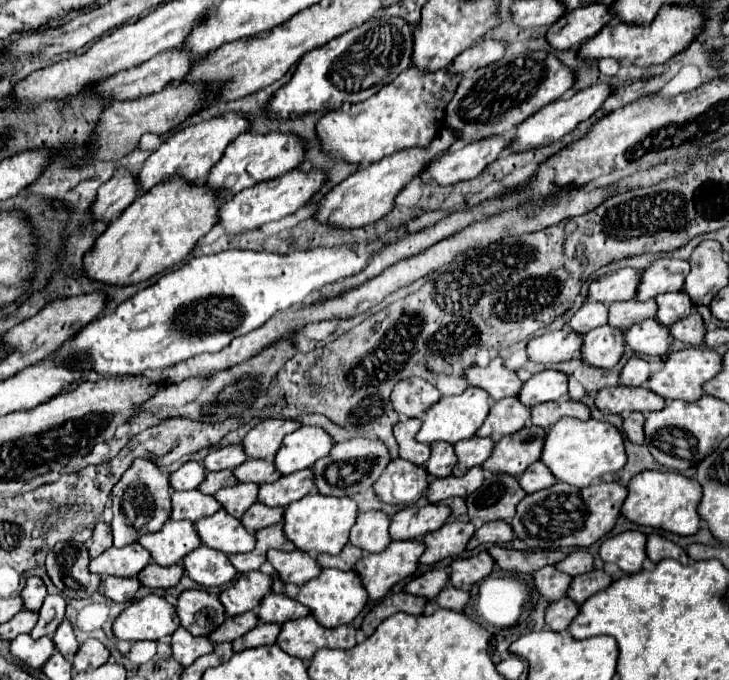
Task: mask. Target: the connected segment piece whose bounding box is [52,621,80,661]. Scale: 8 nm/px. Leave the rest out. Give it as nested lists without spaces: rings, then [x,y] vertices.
[[[64,621],[58,629],[56,629],[56,633],[52,635],[52,641],[54,641],[54,647],[68,659],[68,661],[72,661],[72,657],[76,655],[76,651],[78,651],[78,641],[76,641],[76,635],[74,635],[74,629],[72,629],[72,625],[70,625],[70,621]]]

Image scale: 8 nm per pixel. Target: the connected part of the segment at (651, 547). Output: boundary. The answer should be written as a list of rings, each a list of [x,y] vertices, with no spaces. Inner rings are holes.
[[[648,535],[646,555],[648,555],[648,559],[652,563],[658,563],[658,561],[662,561],[666,557],[678,559],[682,565],[690,563],[690,559],[688,559],[688,555],[686,555],[684,549],[680,549],[676,543],[672,543],[672,541],[668,541],[668,539],[660,537],[660,535]]]

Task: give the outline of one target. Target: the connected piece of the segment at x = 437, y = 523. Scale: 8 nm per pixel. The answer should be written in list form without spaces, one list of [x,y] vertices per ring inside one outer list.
[[[422,505],[422,507],[406,507],[390,517],[390,537],[392,541],[406,539],[422,539],[426,533],[436,531],[450,517],[450,509],[446,505]]]

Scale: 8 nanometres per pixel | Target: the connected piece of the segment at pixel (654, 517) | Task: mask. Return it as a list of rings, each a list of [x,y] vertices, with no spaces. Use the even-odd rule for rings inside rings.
[[[642,471],[634,475],[628,483],[628,495],[622,503],[620,515],[636,525],[654,527],[670,531],[676,535],[694,535],[700,529],[700,515],[696,511],[700,503],[700,485],[694,479],[688,479],[672,471]]]

